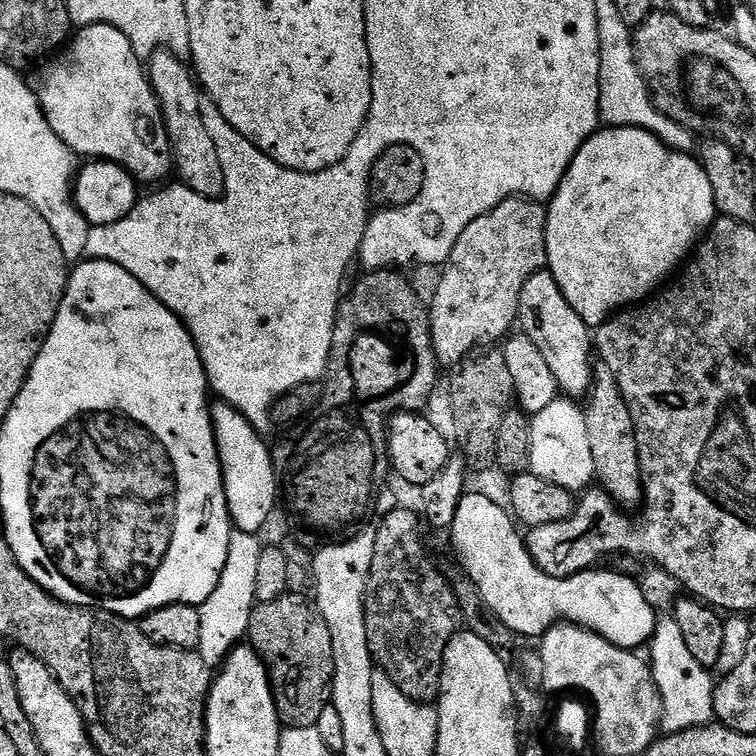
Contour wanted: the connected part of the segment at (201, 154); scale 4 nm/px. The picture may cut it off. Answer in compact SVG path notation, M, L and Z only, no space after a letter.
M161 50L147 57L146 71L156 101L160 104L160 112L164 115L164 125L172 147L174 172L175 175L180 175L179 183L211 200L223 196L222 162L218 162L218 149L215 148L210 133L206 131L206 125L202 122L202 92L193 69L173 52Z

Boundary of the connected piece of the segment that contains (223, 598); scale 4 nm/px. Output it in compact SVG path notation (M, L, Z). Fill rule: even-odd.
M233 531L230 538L230 550L226 554L226 566L218 578L218 586L214 586L214 594L206 598L204 604L199 605L202 618L202 638L200 639L199 654L210 666L223 665L233 648L237 647L247 637L248 623L252 617L252 610L256 607L256 583L258 582L258 558L262 547L261 537L255 532Z

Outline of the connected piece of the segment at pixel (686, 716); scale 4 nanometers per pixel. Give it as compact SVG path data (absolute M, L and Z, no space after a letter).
M674 618L657 619L656 633L652 635L650 641L650 649L652 648L652 660L650 656L650 667L652 677L660 691L662 698L662 706L664 713L660 719L661 729L665 733L681 732L682 730L690 730L691 728L700 728L704 724L711 724L714 720L714 679L713 673L702 666L702 662L698 662L698 658L694 658L694 654L690 654L689 648L686 647L686 641L682 639L682 630L678 630L678 622Z

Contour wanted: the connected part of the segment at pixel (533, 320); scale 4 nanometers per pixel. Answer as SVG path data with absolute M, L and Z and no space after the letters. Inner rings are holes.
M535 272L526 286L522 286L518 324L523 335L528 336L538 350L542 350L542 358L546 358L550 365L561 393L568 398L587 397L592 388L594 336L588 324L574 314L574 306L566 302L566 294L562 294L551 272Z

